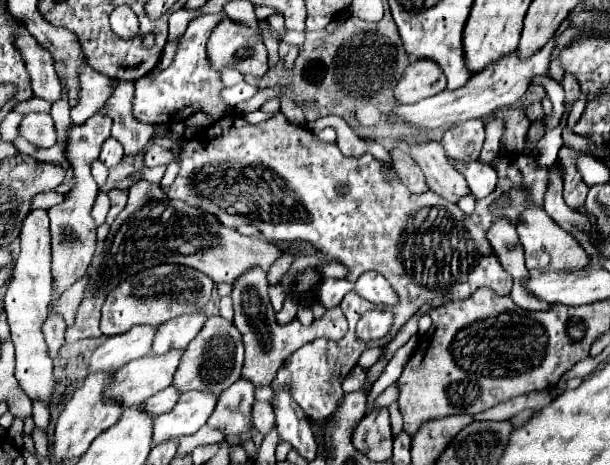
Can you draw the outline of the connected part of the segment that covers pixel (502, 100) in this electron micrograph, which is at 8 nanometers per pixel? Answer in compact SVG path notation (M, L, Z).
M553 36L539 52L535 52L535 56L527 56L527 60L523 60L519 56L519 50L515 50L511 56L503 56L503 60L499 60L499 64L491 64L491 68L487 68L487 72L479 72L479 76L473 76L463 88L453 90L453 92L443 90L437 96L425 98L417 104L411 104L411 106L401 104L393 110L393 116L407 120L407 122L411 122L419 128L425 128L425 130L453 126L453 124L459 124L469 118L487 118L495 110L515 104L527 92L527 86L533 76L537 76L537 74L547 76L549 60L551 60L555 46L557 46L557 36Z

